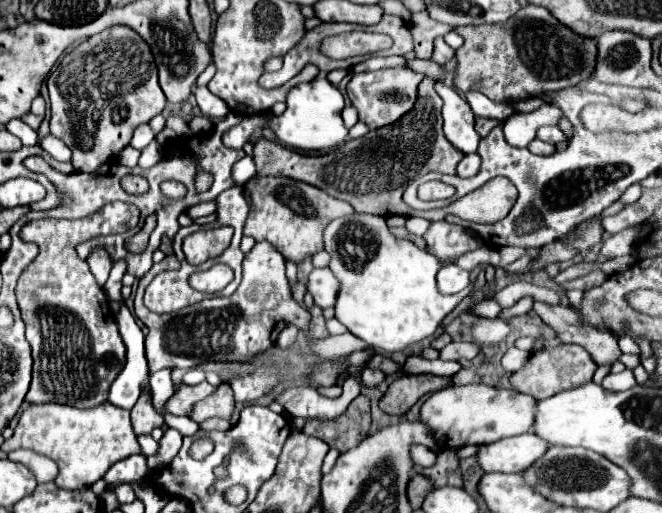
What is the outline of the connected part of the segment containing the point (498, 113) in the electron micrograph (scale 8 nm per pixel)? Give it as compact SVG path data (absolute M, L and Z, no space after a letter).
M467 92L465 96L467 96L467 102L469 102L469 106L471 106L471 110L473 110L475 116L507 120L513 114L513 108L507 108L507 104L497 104L493 100L489 100L481 92Z

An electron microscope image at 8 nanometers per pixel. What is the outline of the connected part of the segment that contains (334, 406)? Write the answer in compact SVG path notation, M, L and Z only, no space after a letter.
M346 378L342 384L342 394L339 398L325 398L319 396L315 388L307 386L291 386L285 388L275 402L279 402L285 412L291 416L313 416L323 420L335 420L339 414L345 414L349 402L360 394L360 385L354 378Z

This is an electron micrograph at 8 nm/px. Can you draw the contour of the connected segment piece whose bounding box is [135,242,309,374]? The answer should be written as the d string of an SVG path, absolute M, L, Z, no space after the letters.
M257 242L243 260L243 280L229 298L207 298L187 306L175 314L155 314L143 304L143 290L163 270L179 268L175 256L165 256L159 264L139 280L135 296L135 316L149 328L145 336L145 358L149 374L161 368L195 368L203 362L251 362L257 354L275 348L279 332L293 324L299 330L309 330L309 312L299 306L287 284L285 258L267 242Z

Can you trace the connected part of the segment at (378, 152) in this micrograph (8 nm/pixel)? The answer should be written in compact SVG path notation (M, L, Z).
M431 76L423 78L423 82L419 84L415 108L411 108L411 112L401 116L395 124L379 130L369 130L363 138L347 140L341 148L323 156L305 156L267 138L259 138L255 142L253 154L257 176L285 176L307 182L325 190L333 198L349 202L355 212L381 216L423 216L423 212L409 208L401 200L407 182L427 172L455 174L455 168L463 158L463 154L445 140L445 134L441 130L443 100L435 92L435 82L437 80Z

